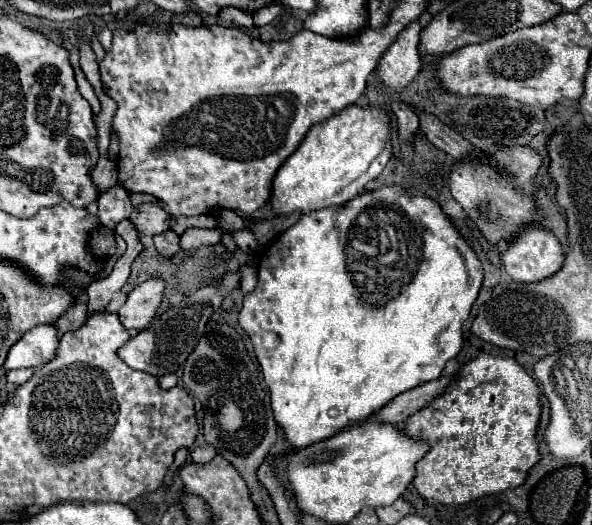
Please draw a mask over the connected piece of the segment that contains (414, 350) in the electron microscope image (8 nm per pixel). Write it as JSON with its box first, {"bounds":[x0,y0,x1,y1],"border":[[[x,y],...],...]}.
{"bounds":[238,186,484,446],"border":[[[382,186],[380,190],[356,196],[344,206],[332,206],[328,210],[318,210],[316,214],[302,216],[294,226],[290,226],[278,240],[274,240],[266,248],[258,266],[258,284],[250,294],[244,296],[244,308],[238,316],[240,326],[246,330],[254,344],[256,358],[262,366],[264,382],[270,388],[276,422],[284,428],[286,438],[294,446],[308,446],[316,440],[330,438],[336,432],[356,424],[358,420],[368,418],[396,394],[440,378],[446,362],[454,358],[462,348],[462,326],[470,316],[474,300],[478,298],[482,278],[484,274],[478,254],[470,248],[470,244],[452,224],[452,220],[444,214],[442,206],[432,198],[412,194],[410,186]]]}

